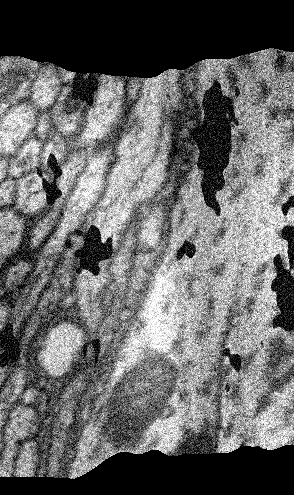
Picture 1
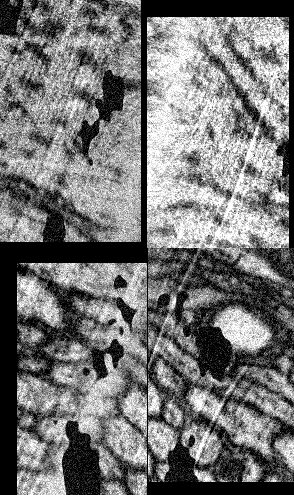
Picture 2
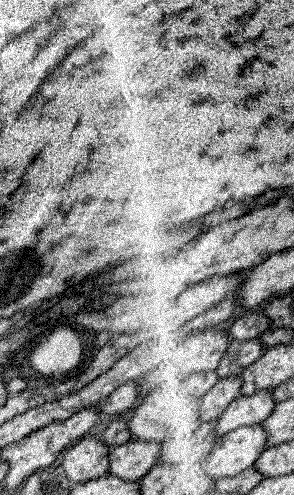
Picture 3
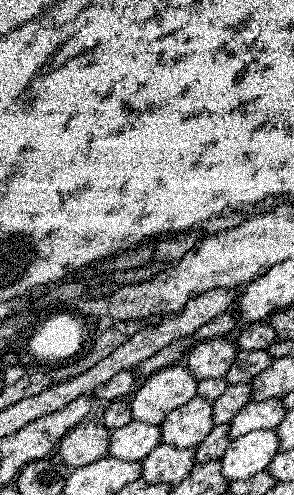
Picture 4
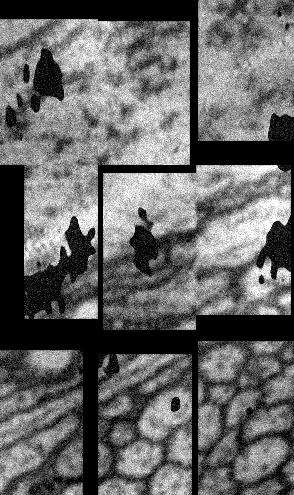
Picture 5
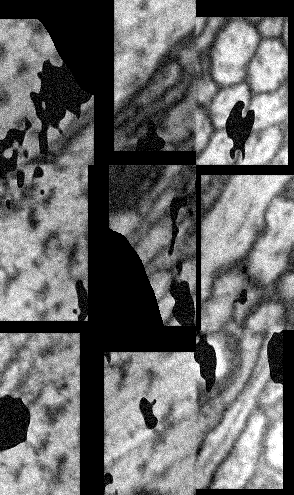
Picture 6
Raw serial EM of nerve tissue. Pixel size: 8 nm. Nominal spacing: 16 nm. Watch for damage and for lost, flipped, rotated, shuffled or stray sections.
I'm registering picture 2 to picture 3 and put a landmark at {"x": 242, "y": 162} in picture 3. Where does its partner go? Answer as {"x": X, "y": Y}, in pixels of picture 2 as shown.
{"x": 47, "y": 153}

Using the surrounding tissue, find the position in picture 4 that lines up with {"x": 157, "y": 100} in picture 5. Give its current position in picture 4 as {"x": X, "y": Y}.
{"x": 171, "y": 74}

